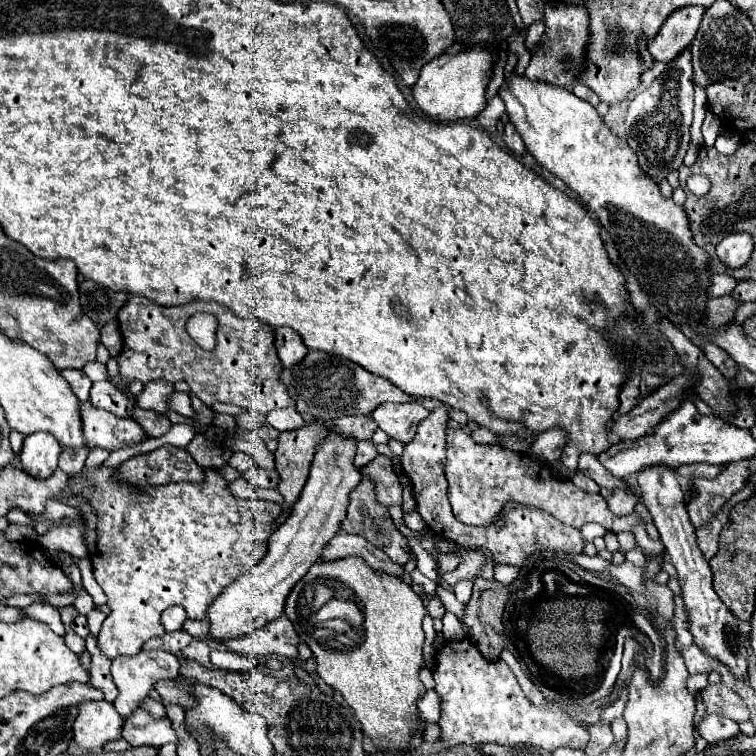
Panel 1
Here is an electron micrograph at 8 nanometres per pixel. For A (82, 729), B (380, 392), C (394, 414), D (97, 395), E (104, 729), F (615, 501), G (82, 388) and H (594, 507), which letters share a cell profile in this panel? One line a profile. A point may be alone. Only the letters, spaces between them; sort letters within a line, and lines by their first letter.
A E
B
C
D
F
G
H

